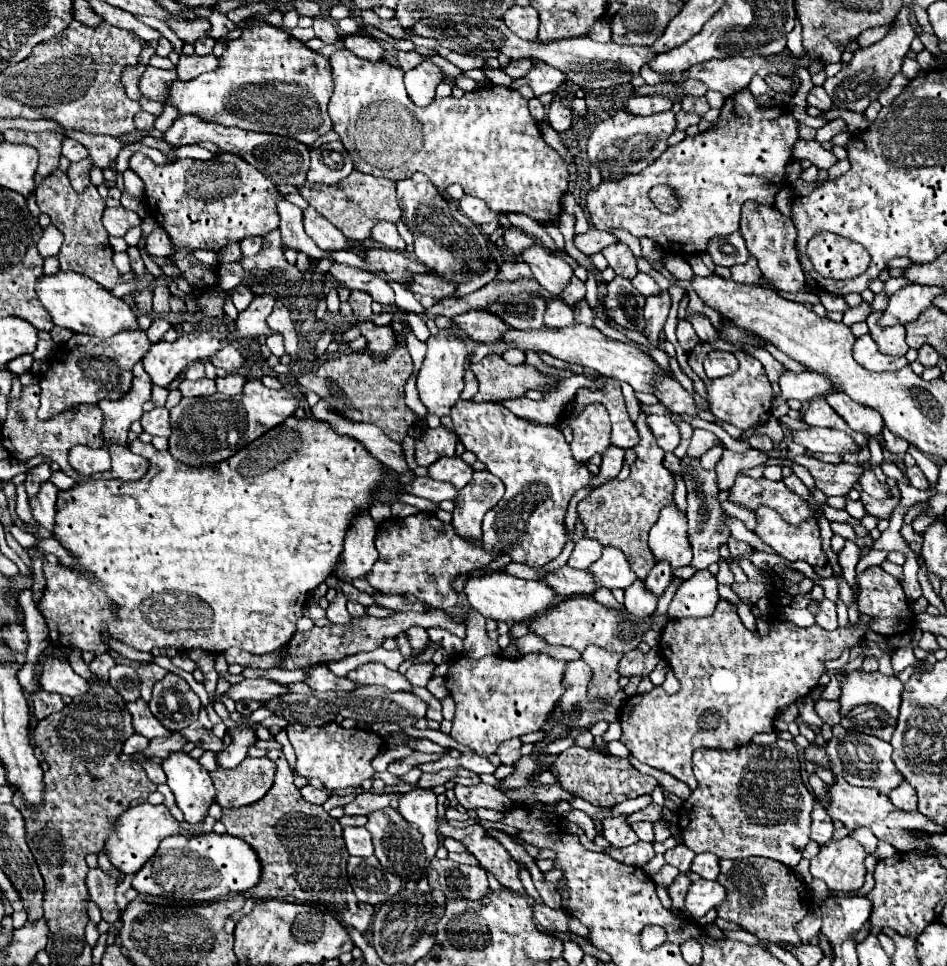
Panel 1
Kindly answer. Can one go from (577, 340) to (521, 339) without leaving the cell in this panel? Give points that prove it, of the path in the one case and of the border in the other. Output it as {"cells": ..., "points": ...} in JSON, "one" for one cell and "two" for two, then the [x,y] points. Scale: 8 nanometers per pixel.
{"cells":"one","points":[[549,340]]}

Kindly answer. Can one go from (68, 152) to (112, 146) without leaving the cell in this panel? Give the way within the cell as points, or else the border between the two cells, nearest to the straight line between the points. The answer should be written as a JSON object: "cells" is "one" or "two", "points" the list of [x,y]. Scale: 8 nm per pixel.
{"cells":"two","points":[[66,137],[77,140],[77,142],[86,146],[86,151],[89,151],[88,158]]}

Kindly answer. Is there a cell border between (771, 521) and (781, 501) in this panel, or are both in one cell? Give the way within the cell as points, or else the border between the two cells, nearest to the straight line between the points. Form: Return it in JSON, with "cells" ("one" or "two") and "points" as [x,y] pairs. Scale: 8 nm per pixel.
{"cells":"two","points":[[755,511],[762,505],[766,505],[766,507],[773,508],[773,510],[779,512],[789,524],[794,525],[799,525],[805,520],[815,518]]}

